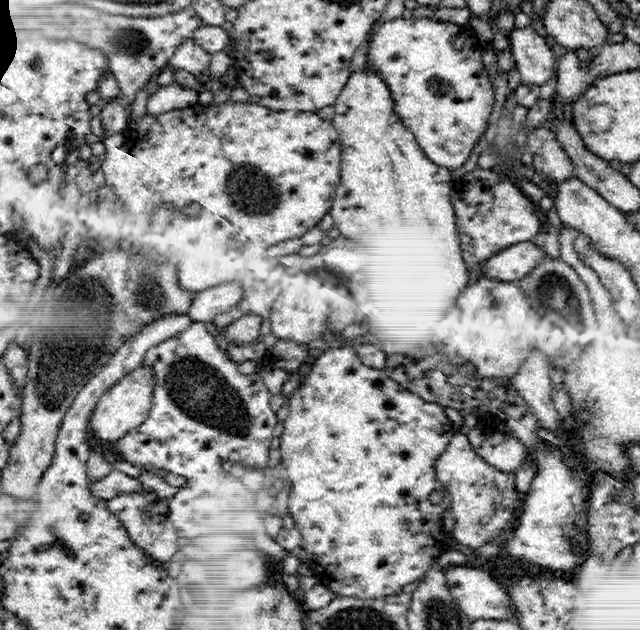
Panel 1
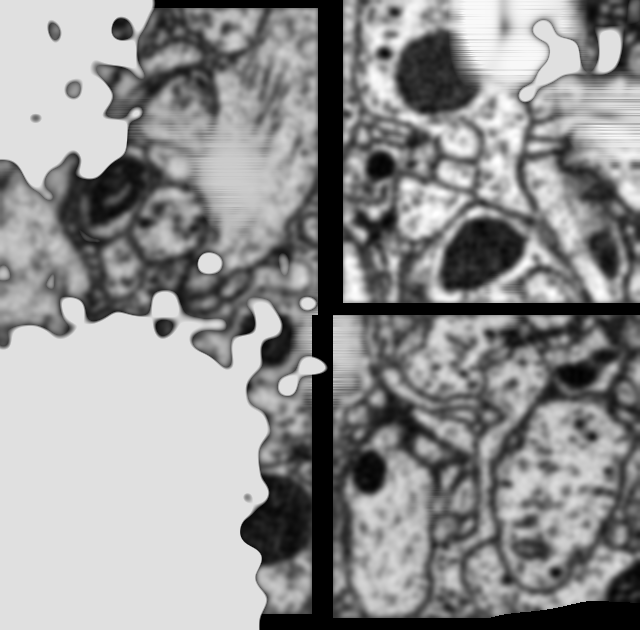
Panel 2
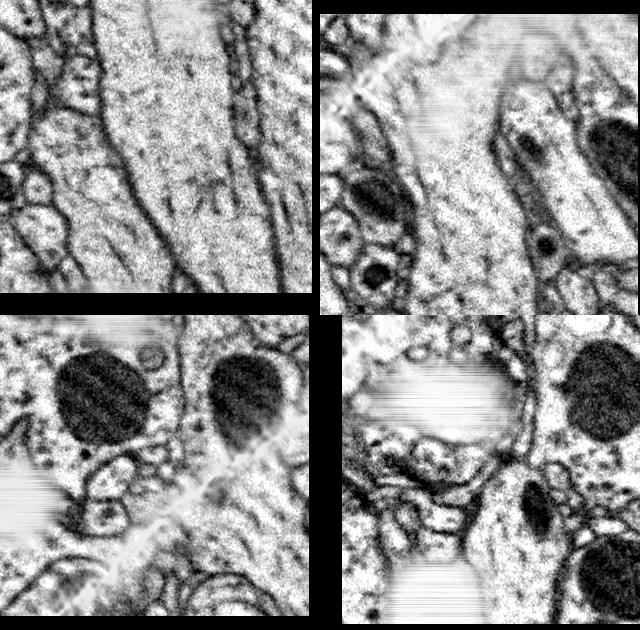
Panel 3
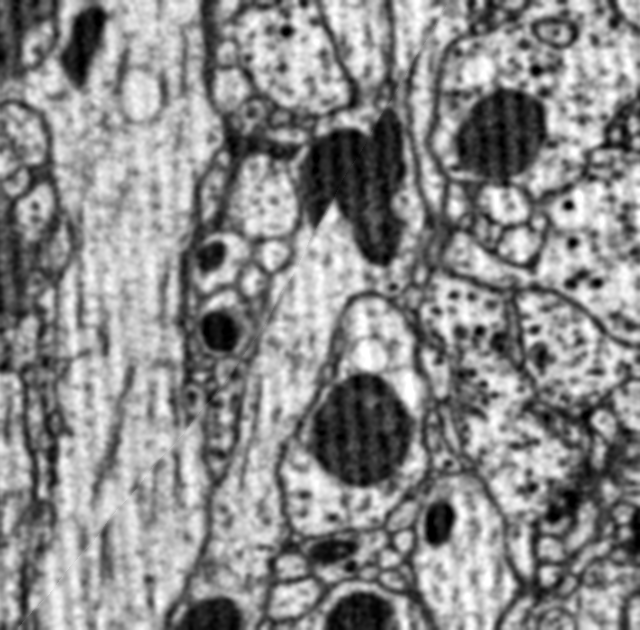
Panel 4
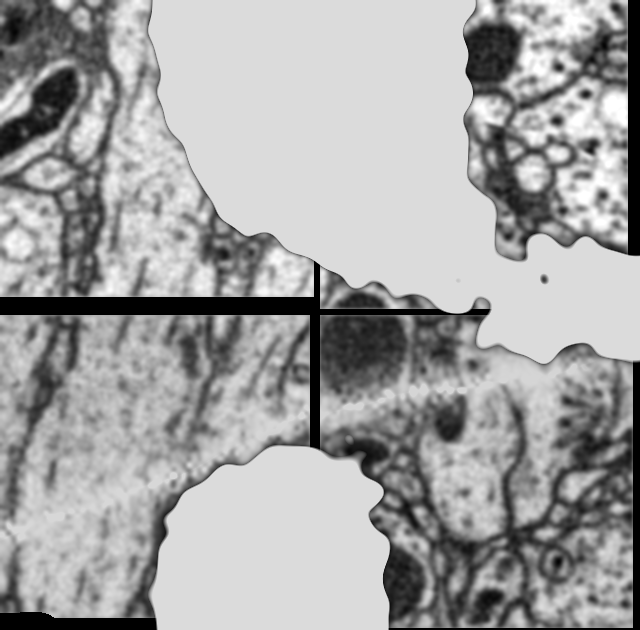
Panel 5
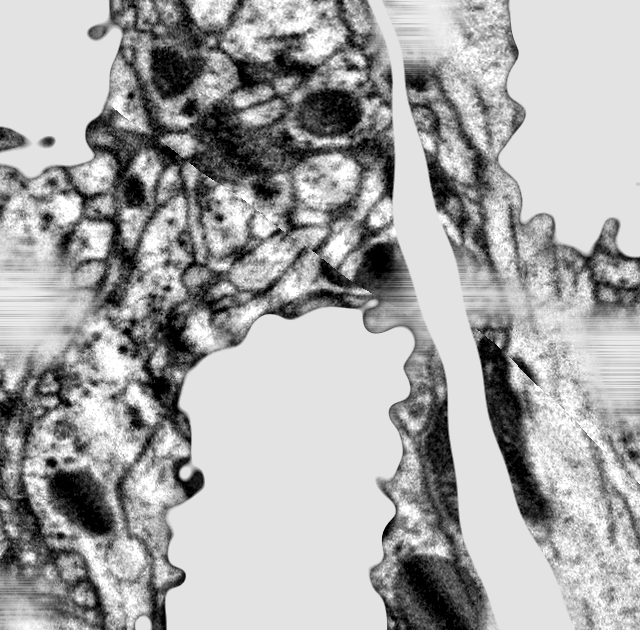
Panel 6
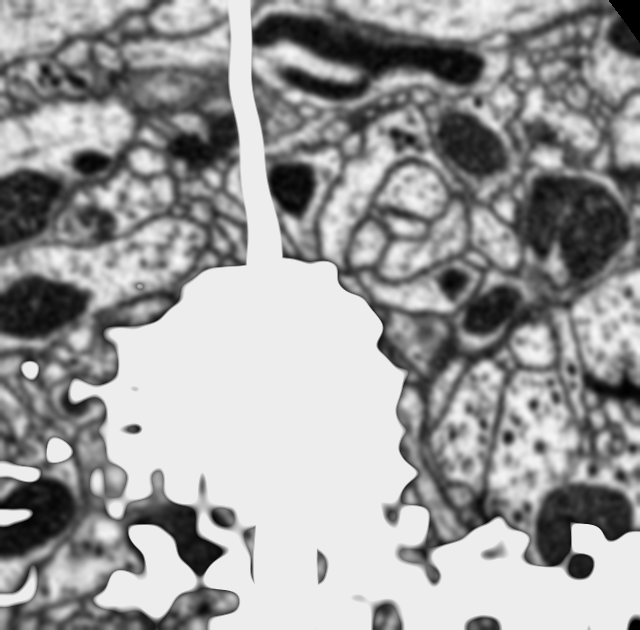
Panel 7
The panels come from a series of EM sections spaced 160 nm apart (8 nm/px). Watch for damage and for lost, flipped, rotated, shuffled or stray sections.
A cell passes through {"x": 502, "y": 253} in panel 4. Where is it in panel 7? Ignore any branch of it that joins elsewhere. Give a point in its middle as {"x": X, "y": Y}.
{"x": 462, "y": 440}

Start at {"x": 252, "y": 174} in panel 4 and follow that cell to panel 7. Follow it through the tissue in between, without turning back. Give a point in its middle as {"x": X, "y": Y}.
{"x": 414, "y": 189}

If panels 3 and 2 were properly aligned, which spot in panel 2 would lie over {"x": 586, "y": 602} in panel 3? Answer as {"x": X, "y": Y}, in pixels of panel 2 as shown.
{"x": 299, "y": 540}

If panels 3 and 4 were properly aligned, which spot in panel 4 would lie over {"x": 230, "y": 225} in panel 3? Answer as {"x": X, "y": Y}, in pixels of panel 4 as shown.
{"x": 86, "y": 627}

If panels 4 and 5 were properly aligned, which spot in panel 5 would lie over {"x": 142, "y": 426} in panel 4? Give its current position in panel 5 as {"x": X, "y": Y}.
{"x": 170, "y": 276}

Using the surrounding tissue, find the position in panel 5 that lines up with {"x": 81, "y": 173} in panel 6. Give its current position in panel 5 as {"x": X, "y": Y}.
{"x": 503, "y": 91}

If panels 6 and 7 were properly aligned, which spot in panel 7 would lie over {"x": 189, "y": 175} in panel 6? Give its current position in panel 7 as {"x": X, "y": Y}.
{"x": 457, "y": 268}

